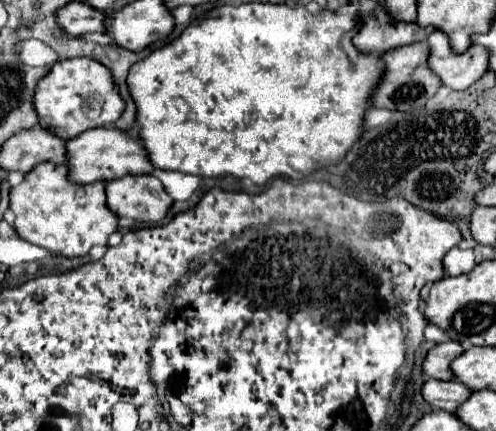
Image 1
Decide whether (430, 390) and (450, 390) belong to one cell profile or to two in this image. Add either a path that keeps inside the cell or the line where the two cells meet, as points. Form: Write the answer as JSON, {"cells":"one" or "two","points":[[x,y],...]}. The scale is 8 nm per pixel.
{"cells":"one","points":[[440,394]]}

